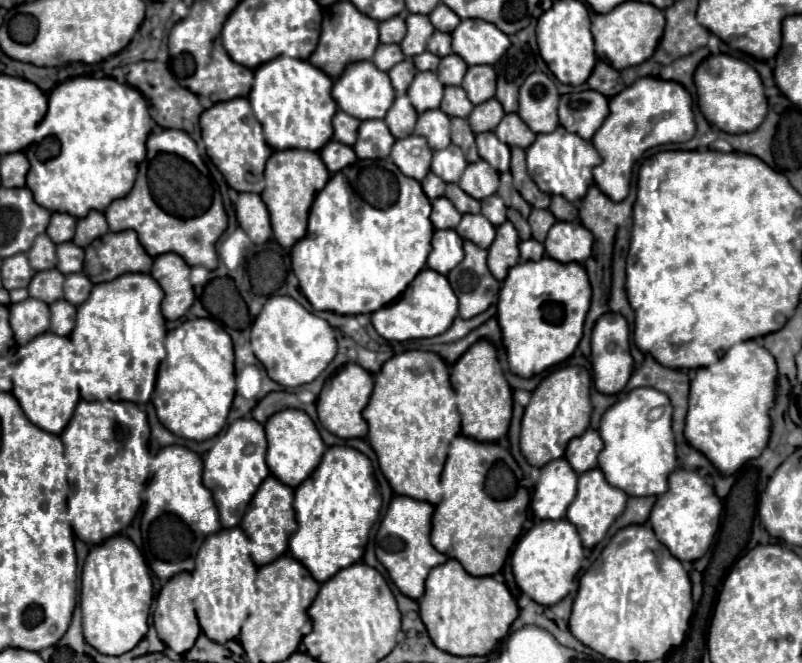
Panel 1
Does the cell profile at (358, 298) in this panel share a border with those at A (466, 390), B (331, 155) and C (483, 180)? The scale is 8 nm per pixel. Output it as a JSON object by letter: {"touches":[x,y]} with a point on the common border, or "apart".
{"A":"apart","B":{"touches":[339,170]},"C":"apart"}

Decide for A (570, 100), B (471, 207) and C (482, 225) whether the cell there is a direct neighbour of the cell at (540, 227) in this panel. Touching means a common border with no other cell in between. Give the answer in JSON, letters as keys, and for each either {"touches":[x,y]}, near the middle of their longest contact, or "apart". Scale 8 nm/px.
{"A":"apart","B":"apart","C":"apart"}

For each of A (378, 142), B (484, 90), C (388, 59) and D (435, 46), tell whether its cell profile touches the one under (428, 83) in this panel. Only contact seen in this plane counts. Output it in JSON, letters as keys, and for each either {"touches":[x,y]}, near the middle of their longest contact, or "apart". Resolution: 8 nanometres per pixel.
{"A":"apart","B":"apart","C":"apart","D":"apart"}

